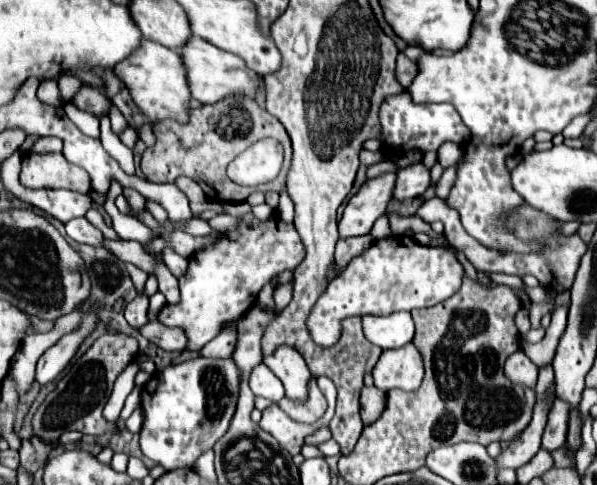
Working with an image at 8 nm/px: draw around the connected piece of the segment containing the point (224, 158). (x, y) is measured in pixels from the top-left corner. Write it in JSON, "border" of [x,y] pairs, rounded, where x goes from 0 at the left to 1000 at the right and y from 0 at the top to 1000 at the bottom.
{"border":[[[390,202],[370,214],[347,214],[323,223],[323,239],[317,256],[290,256],[286,247],[270,252],[270,272],[260,272],[263,293],[256,305],[246,305],[236,326],[236,355],[250,375],[290,375],[300,363],[323,367],[337,379],[343,404],[363,416],[407,416],[424,396],[424,388],[407,388],[387,375],[377,359],[380,338],[397,326],[414,301],[430,293],[434,285],[464,285],[477,305],[474,346],[464,371],[457,371],[447,392],[471,396],[477,392],[477,367],[487,342],[487,289],[461,239],[451,239],[447,227],[437,227],[424,206]]]}

